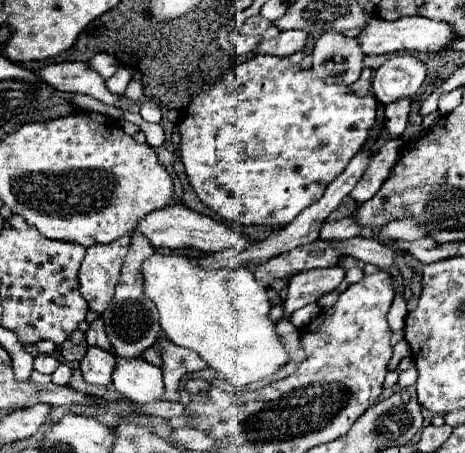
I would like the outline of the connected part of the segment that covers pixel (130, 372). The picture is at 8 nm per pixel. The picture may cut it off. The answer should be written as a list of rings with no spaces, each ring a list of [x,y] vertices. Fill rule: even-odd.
[[[116,357],[116,371],[112,373],[114,387],[136,403],[158,401],[164,395],[162,371],[142,357]]]

